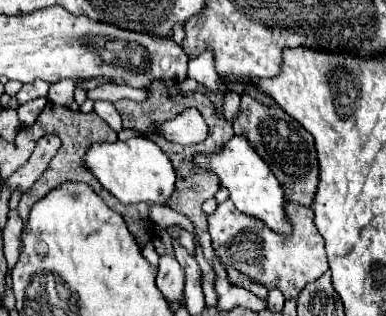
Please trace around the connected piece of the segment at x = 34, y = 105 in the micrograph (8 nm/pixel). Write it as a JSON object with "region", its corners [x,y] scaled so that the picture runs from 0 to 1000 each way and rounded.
{"region":[[[96,310],[85,323],[70,323],[70,329],[54,329],[44,342],[44,361],[49,361],[49,392],[60,405],[80,405],[85,386],[96,380],[96,361],[106,361],[111,335],[122,329],[122,310]]]}

